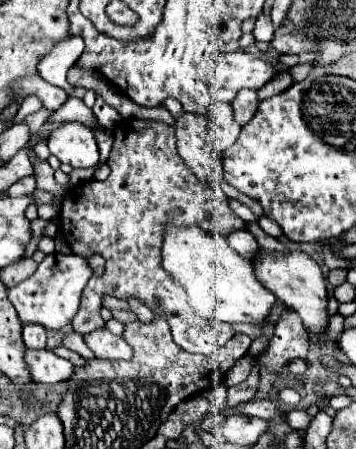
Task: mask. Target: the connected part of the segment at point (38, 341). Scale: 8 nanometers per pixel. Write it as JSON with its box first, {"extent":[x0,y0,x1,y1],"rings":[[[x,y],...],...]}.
{"extent":[22,326,46,350],"rings":[[[24,326],[22,338],[26,348],[32,348],[32,350],[46,348],[46,330],[42,330],[42,326]]]}

